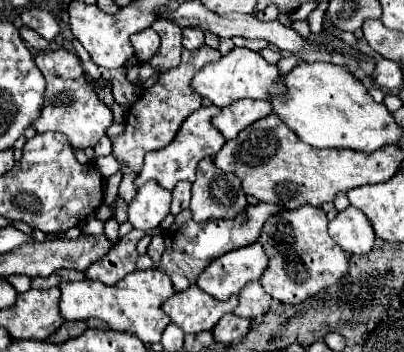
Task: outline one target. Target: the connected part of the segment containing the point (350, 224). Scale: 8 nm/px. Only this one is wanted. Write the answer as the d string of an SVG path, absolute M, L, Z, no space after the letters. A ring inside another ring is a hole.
M352 205L344 211L338 211L338 215L328 225L328 233L346 253L354 255L368 253L376 239L370 221L366 221L366 215Z

